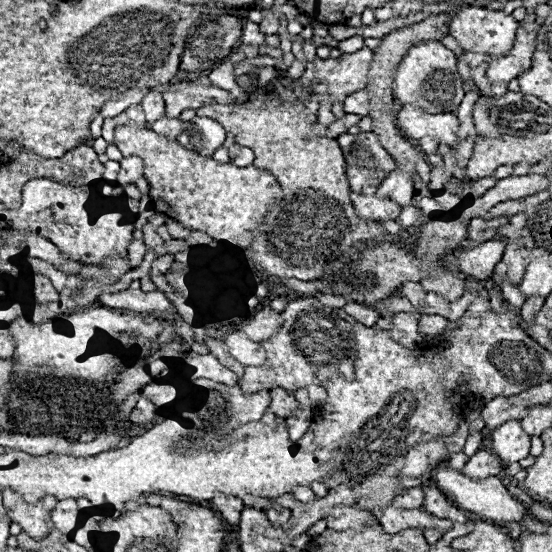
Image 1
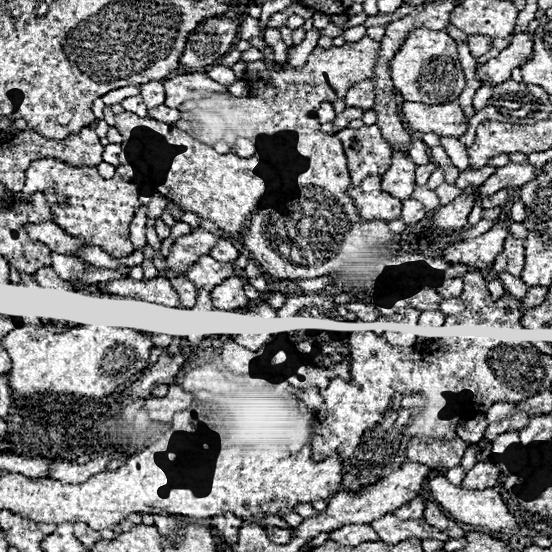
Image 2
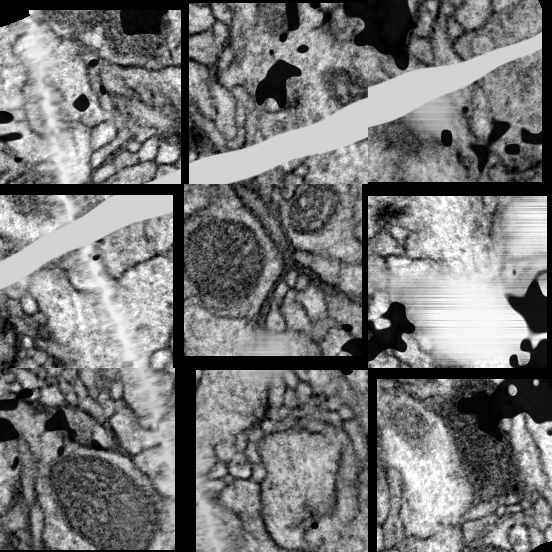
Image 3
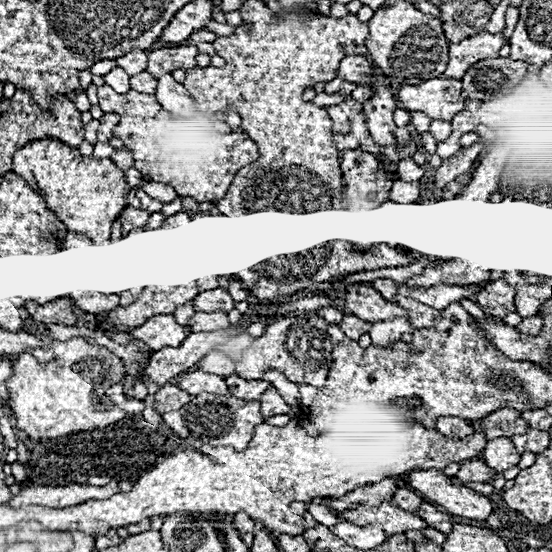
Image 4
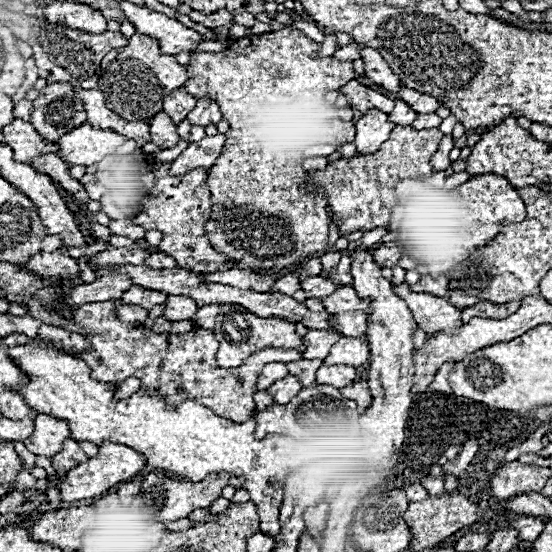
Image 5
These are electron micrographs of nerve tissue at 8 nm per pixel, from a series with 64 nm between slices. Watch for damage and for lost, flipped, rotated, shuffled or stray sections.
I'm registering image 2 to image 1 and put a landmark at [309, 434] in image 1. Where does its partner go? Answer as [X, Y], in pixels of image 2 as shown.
[308, 445]

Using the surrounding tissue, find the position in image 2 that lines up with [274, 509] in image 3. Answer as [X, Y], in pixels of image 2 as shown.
[69, 171]

